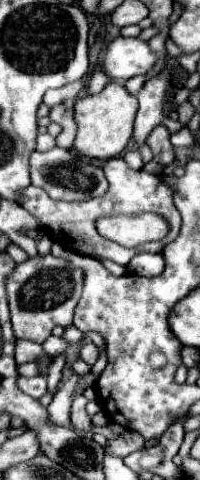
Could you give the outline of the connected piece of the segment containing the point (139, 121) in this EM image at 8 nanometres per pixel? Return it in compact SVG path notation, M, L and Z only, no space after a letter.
M164 68L158 74L154 74L150 80L146 80L144 88L138 94L140 108L136 114L134 136L132 136L138 146L146 142L154 126L163 124L171 133L177 132L183 126L178 120L172 120L164 115L164 100L170 90L170 78L172 78L172 70Z

